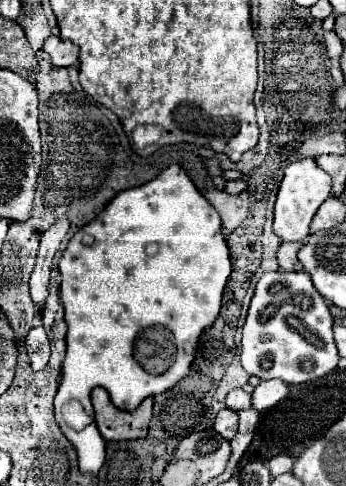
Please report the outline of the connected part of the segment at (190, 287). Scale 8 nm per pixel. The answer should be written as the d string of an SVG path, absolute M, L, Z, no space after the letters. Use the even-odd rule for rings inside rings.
M178 164L162 170L146 186L120 192L94 222L74 234L58 268L62 276L60 300L66 310L68 332L56 400L76 398L84 406L90 406L90 392L100 386L108 390L116 408L124 408L126 412L136 410L148 396L172 390L188 376L200 336L220 314L222 292L232 272L220 216ZM84 234L94 236L94 242L82 244ZM152 324L164 328L148 328ZM138 364L142 372L148 372L148 380L140 374Z

